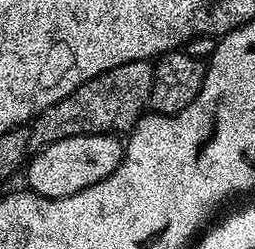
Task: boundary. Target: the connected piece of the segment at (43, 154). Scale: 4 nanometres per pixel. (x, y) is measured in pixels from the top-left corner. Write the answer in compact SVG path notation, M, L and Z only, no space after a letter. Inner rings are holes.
M114 133L68 137L39 150L34 155L35 159L29 160L25 168L25 171L27 170L25 186L37 195L49 199L68 197L72 193L88 189L88 185L104 181L104 177L111 175L122 163L123 154L123 140Z

